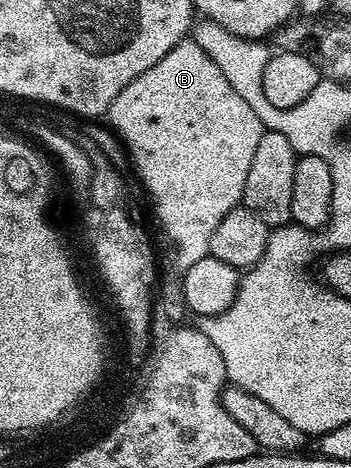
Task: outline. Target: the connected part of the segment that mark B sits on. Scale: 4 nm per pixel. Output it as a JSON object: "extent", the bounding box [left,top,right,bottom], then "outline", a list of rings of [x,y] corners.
{"extent":[107,37,265,272],"outline":[[[192,37],[182,39],[179,45],[175,45],[175,49],[171,49],[171,53],[167,53],[167,57],[155,61],[155,65],[151,65],[151,69],[147,69],[147,73],[139,73],[139,77],[135,77],[135,81],[131,81],[131,85],[127,85],[127,89],[123,89],[123,93],[119,93],[119,97],[115,97],[115,101],[111,101],[107,112],[107,123],[120,136],[131,160],[132,170],[134,172],[137,170],[137,175],[141,178],[141,183],[145,186],[150,201],[153,202],[153,211],[157,214],[162,229],[169,234],[174,249],[177,250],[178,268],[182,272],[191,269],[191,265],[203,261],[203,257],[210,254],[211,233],[215,233],[219,221],[223,221],[223,217],[227,217],[227,213],[231,213],[231,209],[235,209],[241,203],[243,185],[247,181],[247,169],[251,169],[251,161],[255,158],[255,149],[259,146],[259,137],[263,137],[265,126],[261,124],[259,117],[255,117],[255,109],[251,109],[251,105],[247,105],[247,101],[243,101],[243,97],[239,97],[239,93],[235,93],[235,89],[231,89],[231,85],[224,79],[223,73],[219,73],[215,61],[211,61],[211,57],[207,57],[207,53],[203,53],[203,49],[199,49],[199,45],[195,45]]]}

